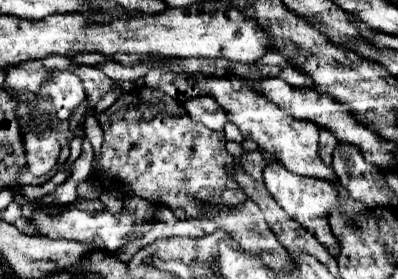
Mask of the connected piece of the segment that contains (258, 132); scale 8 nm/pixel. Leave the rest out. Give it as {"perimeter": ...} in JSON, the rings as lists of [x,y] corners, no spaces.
{"perimeter":[[[198,78],[198,88],[208,90],[216,98],[216,102],[226,110],[228,120],[238,126],[242,136],[254,140],[262,152],[268,152],[272,156],[272,160],[284,164],[284,168],[288,168],[294,174],[312,176],[338,184],[336,172],[330,166],[326,166],[318,154],[320,128],[316,128],[316,124],[288,116],[282,108],[272,104],[268,98],[256,94],[250,88],[250,82],[246,82],[246,86],[240,92],[236,92],[228,78]]]}

